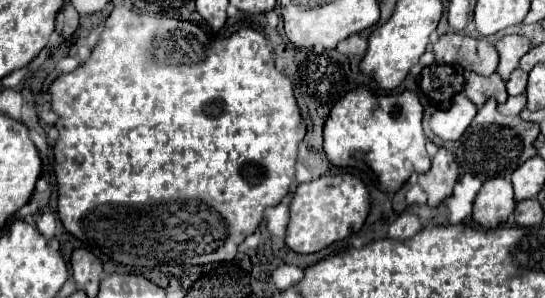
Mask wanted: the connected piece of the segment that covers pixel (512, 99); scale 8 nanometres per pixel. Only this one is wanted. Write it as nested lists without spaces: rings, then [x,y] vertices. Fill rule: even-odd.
[[[521,94],[521,96],[509,96],[509,100],[505,104],[499,104],[499,112],[515,116],[515,114],[519,114],[525,108],[525,104],[527,104],[527,96],[525,94]]]

